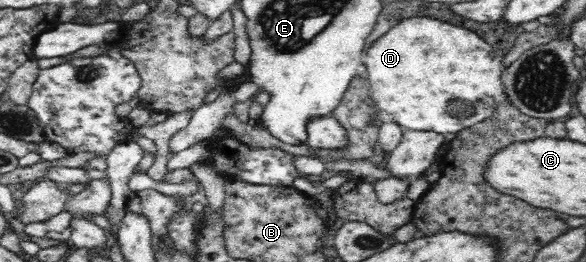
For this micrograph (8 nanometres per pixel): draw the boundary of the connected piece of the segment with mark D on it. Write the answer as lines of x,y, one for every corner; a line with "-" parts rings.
413,17
393,26
368,50
361,57
370,86
370,98
379,111
391,114
393,122
403,130
431,131
443,136
449,132
459,132
488,119
495,112
497,104
505,100
501,84
501,58
493,58
493,48
475,32
463,27
433,18

